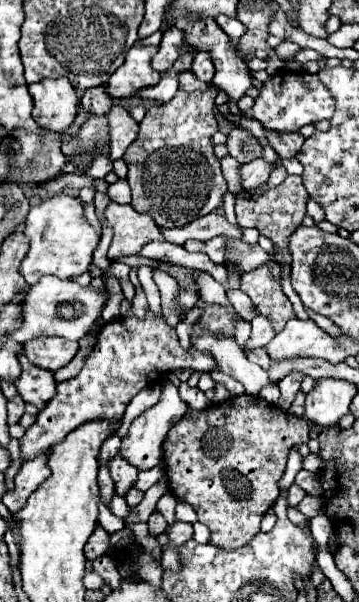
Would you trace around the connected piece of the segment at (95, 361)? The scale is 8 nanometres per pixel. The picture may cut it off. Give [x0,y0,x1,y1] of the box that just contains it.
[20,310,216,460]

